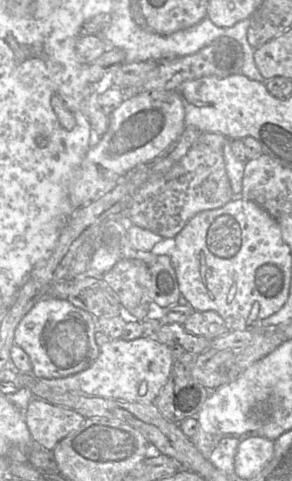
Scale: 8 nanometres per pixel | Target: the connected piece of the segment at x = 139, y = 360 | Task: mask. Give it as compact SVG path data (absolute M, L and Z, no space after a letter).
M147 336L133 340L118 338L102 345L99 356L87 369L62 378L40 380L52 389L149 404L155 403L168 377L173 375L173 360L169 346L157 339Z

